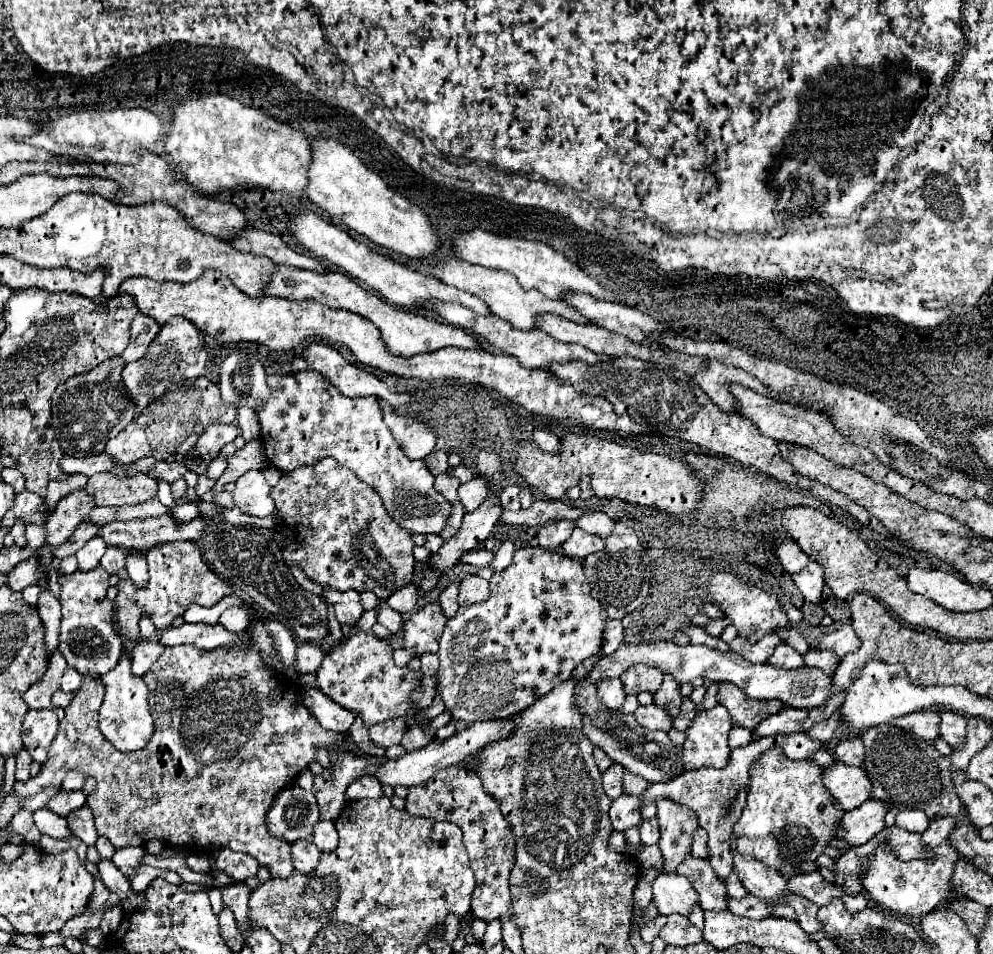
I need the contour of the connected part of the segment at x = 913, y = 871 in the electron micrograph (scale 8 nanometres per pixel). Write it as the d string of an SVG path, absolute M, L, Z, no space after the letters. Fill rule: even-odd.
M953 817L934 818L930 821L928 829L922 834L924 845L934 845L935 858L929 860L913 859L911 862L901 862L893 854L889 854L885 846L879 846L865 864L865 872L861 876L865 892L881 906L903 916L921 916L939 908L945 900L949 900L953 892L949 882L955 872L957 860L961 860L961 854L948 841L955 824L956 819Z

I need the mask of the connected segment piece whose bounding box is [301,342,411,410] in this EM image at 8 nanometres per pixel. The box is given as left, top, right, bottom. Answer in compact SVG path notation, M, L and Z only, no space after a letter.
M311 342L311 344L307 344L307 346L303 348L301 356L309 362L309 368L311 368L311 370L319 372L319 374L321 374L329 384L333 384L343 396L355 398L355 396L371 396L371 394L375 394L377 398L385 400L385 402L387 402L391 408L395 408L395 410L405 410L405 408L409 408L409 404L411 404L409 394L397 394L397 392L391 392L389 388L385 388L385 384L383 384L375 374L371 374L369 370L365 370L365 368L357 366L357 364L347 362L347 360L339 354L339 350L335 350L335 348L329 346L329 344L323 344L323 342Z

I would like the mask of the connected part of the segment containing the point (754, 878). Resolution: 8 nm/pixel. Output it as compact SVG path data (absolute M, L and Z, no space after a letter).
M731 834L731 852L735 858L733 868L737 870L739 880L749 890L749 894L757 898L769 898L775 904L779 904L779 894L787 890L787 878L753 856L739 856L735 848L735 834Z

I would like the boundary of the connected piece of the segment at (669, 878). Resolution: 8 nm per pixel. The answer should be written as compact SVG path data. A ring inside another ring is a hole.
M659 874L653 882L653 900L657 902L659 914L665 914L665 916L669 916L669 914L689 916L691 910L695 906L699 906L699 894L691 886L691 882L681 874Z

